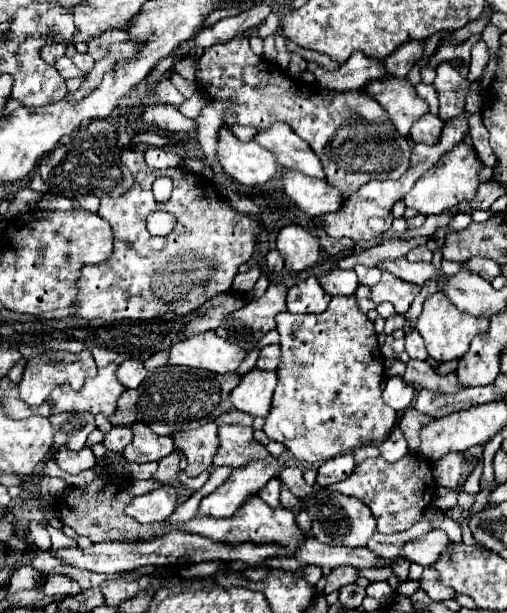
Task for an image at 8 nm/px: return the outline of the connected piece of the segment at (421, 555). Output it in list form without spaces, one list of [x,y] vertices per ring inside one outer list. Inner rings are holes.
[[[435,529],[431,533],[427,533],[425,537],[407,543],[403,547],[403,557],[427,567],[427,565],[433,565],[435,559],[439,559],[439,555],[443,555],[443,551],[449,551],[449,545],[451,543],[445,537],[445,533]]]

